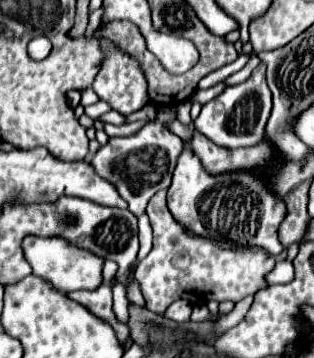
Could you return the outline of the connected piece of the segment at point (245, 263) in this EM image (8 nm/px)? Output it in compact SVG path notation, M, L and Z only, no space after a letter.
M159 191L151 197L147 215L153 227L153 249L143 261L137 263L135 279L147 309L153 313L165 313L165 309L177 299L187 299L191 305L205 305L209 299L237 303L243 297L255 295L267 287L265 275L275 267L275 259L267 251L223 245L183 231L183 227L173 221L167 209L165 191Z

